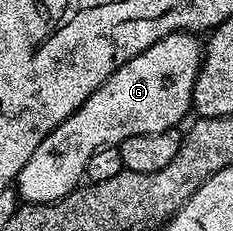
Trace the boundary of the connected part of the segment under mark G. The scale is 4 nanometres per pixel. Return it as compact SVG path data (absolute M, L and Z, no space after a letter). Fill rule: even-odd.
M176 31L132 57L132 61L120 65L72 117L56 125L56 129L36 145L36 153L28 157L16 180L19 200L22 203L60 201L83 182L88 157L92 157L96 149L117 147L128 137L177 128L178 122L192 111L194 82L202 67L204 50L198 39L197 34Z

